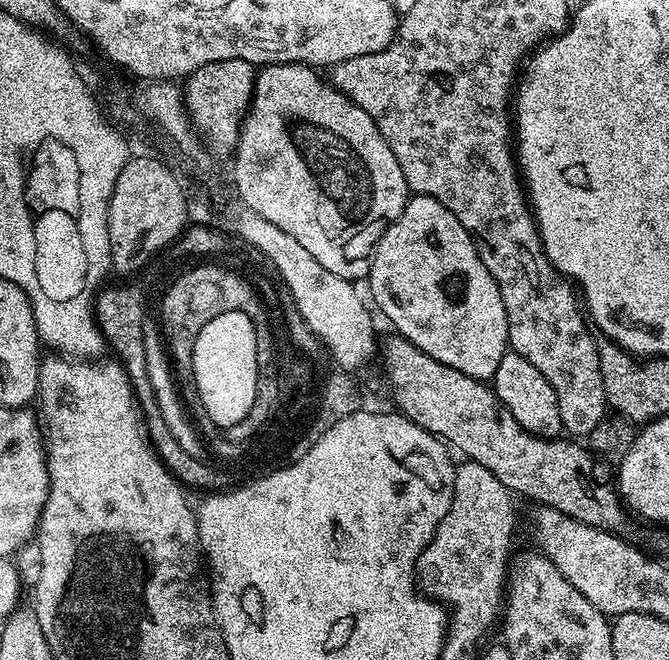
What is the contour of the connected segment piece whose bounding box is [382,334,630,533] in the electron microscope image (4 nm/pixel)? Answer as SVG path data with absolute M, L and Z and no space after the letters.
M392 334L385 344L383 341L382 360L383 356L384 376L388 379L392 400L396 403L393 404L395 411L422 426L430 434L439 436L455 451L457 448L461 457L478 462L478 466L486 466L486 470L490 470L490 474L494 474L494 478L498 478L498 482L502 482L502 486L506 486L509 492L517 497L525 496L528 500L536 500L532 502L537 505L545 504L554 510L562 510L562 514L578 522L586 522L586 526L605 528L607 532L619 533L620 527L630 520L626 505L620 499L614 483L613 469L593 455L583 443L572 438L535 436L522 430L522 426L514 422L514 414L506 410L506 406L485 381L470 378L462 374L462 370L454 370L430 358L430 354L415 348L405 336Z

